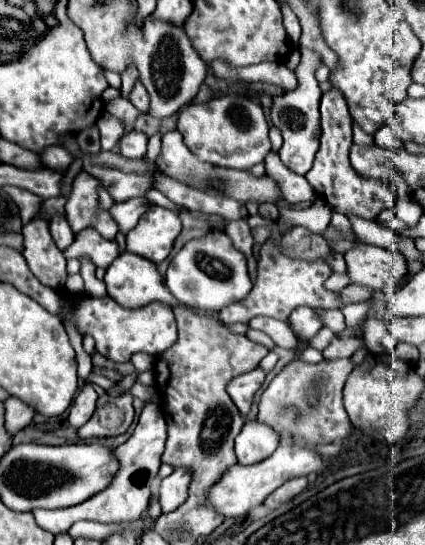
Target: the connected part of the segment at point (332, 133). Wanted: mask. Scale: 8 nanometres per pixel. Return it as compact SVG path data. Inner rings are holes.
M331 89L323 95L321 101L321 147L315 155L313 167L305 175L315 193L327 201L327 205L343 215L355 215L361 219L375 219L383 209L393 209L395 207L395 191L375 179L363 179L355 173L355 169L349 163L349 147L353 139L353 121L347 109L345 97L337 91Z

